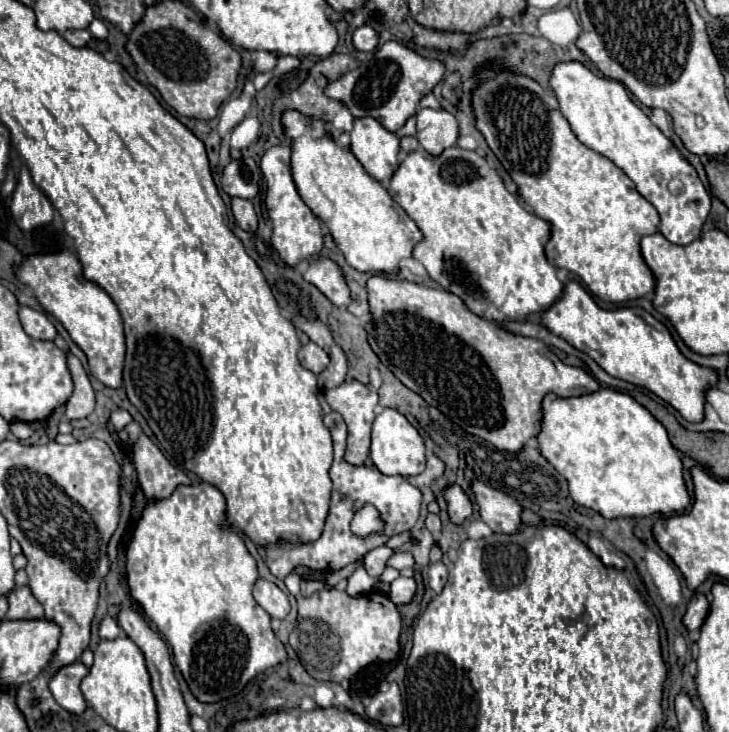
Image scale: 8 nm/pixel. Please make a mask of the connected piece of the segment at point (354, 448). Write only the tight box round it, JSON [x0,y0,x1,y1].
[325,382,377,464]

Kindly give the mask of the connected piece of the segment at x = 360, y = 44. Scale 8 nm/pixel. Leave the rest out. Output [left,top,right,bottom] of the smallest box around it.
[353,24,379,52]

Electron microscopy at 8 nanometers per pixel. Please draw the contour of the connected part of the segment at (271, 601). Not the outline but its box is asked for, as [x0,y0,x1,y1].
[253,578,291,620]

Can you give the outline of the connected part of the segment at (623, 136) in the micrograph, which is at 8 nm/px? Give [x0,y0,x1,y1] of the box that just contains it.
[549,60,711,244]

